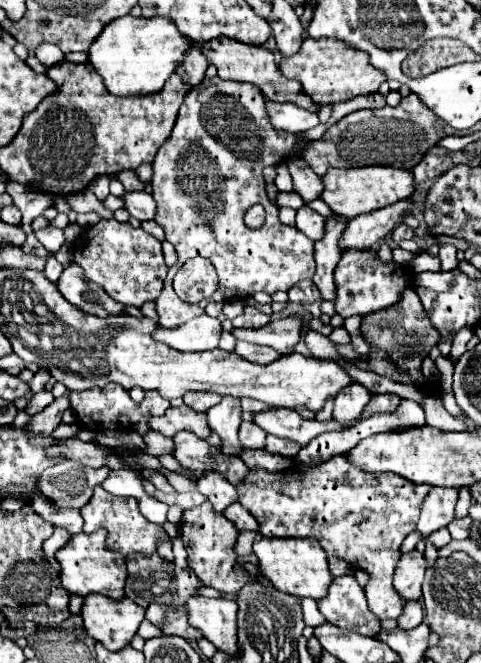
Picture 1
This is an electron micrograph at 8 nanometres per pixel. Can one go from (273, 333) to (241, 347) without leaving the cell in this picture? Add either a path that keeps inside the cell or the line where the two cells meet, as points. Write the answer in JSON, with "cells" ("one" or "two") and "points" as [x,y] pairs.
{"cells":"two","points":[[237,340],[248,341],[252,344],[264,345],[268,348],[276,349],[279,352],[279,355],[282,356]]}

